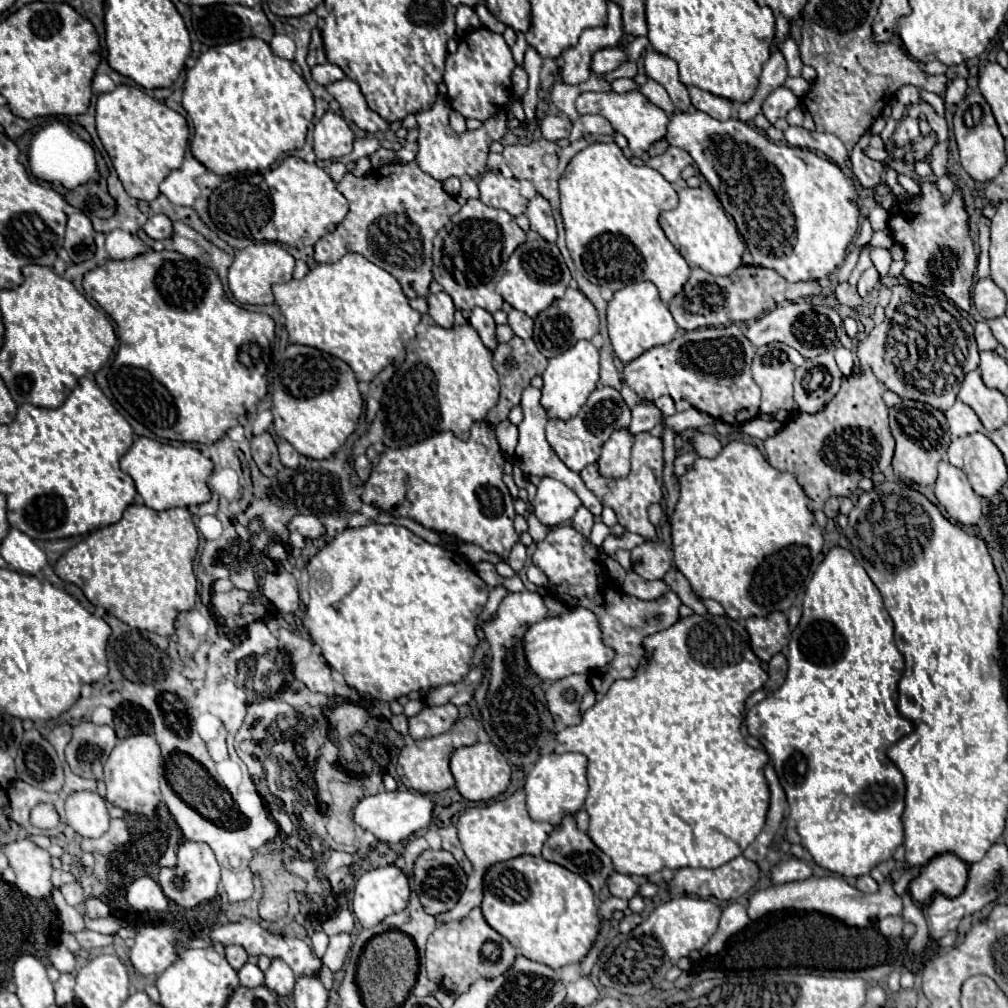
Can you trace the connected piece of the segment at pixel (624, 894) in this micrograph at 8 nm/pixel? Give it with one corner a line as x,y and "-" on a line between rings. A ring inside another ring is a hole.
612,873
608,877
608,887
610,887
610,893
614,897
620,897
620,899
632,899
636,895
636,889
638,889
638,883
634,877
628,877
628,875
622,875
622,873

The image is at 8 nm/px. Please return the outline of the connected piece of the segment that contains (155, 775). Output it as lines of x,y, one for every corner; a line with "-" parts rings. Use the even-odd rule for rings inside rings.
140,733
140,735
120,739
114,751
110,753
108,761
104,763
106,799
112,805
122,807
124,811
152,815
156,805
160,803
160,789
158,789
160,773
162,773
162,755
154,737

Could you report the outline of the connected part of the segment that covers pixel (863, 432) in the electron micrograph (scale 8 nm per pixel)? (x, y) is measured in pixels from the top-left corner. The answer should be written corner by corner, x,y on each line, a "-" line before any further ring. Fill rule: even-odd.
864,373
864,377
860,379
846,377
836,397
822,411
814,415
796,413
778,435
764,441
768,463
778,471
788,471
796,477
796,481
810,499
810,511
822,509
824,501
832,495
850,497
858,489
858,481
862,477
884,473
890,467
894,455
894,437
888,427
888,407
882,401
884,393
884,385
880,385
880,381
876,381
876,377
872,377
870,373

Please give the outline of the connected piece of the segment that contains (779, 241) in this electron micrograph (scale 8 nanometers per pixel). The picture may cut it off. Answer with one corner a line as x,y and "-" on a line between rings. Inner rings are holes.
696,109
688,113
670,113
668,117
666,141
690,153
724,211
736,221
738,231
754,257
754,265
774,269
786,281
820,281
842,265
846,249
858,231
860,209
856,205
856,187
852,179
846,177
836,163
822,159
808,149
772,143
766,135
738,119
718,121

